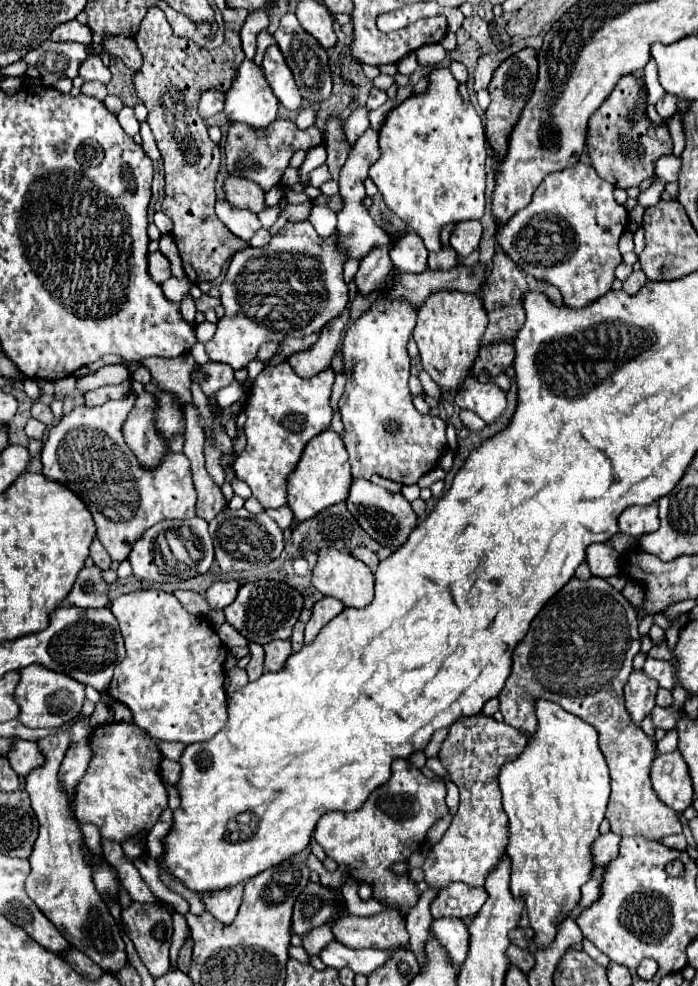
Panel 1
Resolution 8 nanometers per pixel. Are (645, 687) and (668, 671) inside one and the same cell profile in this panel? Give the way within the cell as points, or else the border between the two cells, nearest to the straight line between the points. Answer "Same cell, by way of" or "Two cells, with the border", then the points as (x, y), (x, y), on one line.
Two cells, with the border (641, 671), (643, 672), (643, 675), (648, 676), (648, 678), (651, 678), (652, 680), (655, 680), (655, 683), (658, 683), (658, 686), (660, 688)

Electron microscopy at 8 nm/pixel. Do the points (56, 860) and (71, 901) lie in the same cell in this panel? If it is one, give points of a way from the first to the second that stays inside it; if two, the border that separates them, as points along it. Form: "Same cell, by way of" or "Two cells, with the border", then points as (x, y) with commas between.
Same cell, by way of (67, 878)

